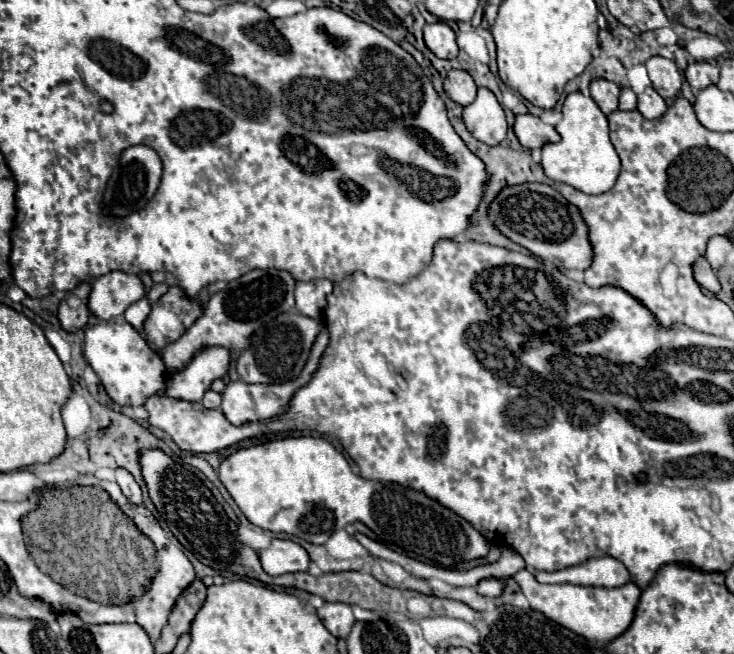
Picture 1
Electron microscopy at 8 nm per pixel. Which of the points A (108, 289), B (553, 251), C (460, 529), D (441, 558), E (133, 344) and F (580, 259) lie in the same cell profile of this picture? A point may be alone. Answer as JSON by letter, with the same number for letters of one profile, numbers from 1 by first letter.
{"A":1,"B":2,"C":3,"D":3,"E":4,"F":2}

